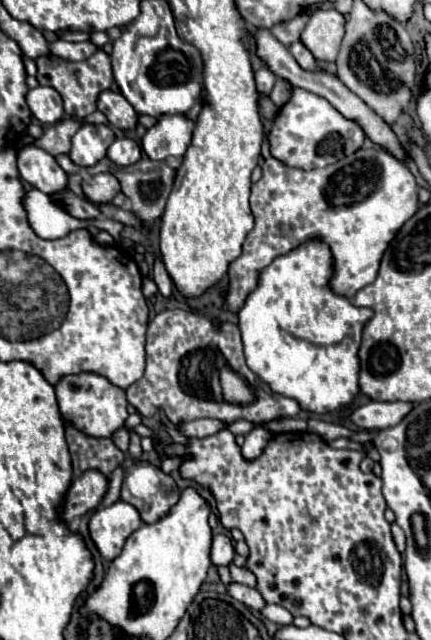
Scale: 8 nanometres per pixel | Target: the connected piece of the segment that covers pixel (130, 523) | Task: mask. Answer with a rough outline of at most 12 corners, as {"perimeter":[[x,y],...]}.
{"perimeter":[[128,502],[90,518],[90,536],[106,560],[142,526]]}

